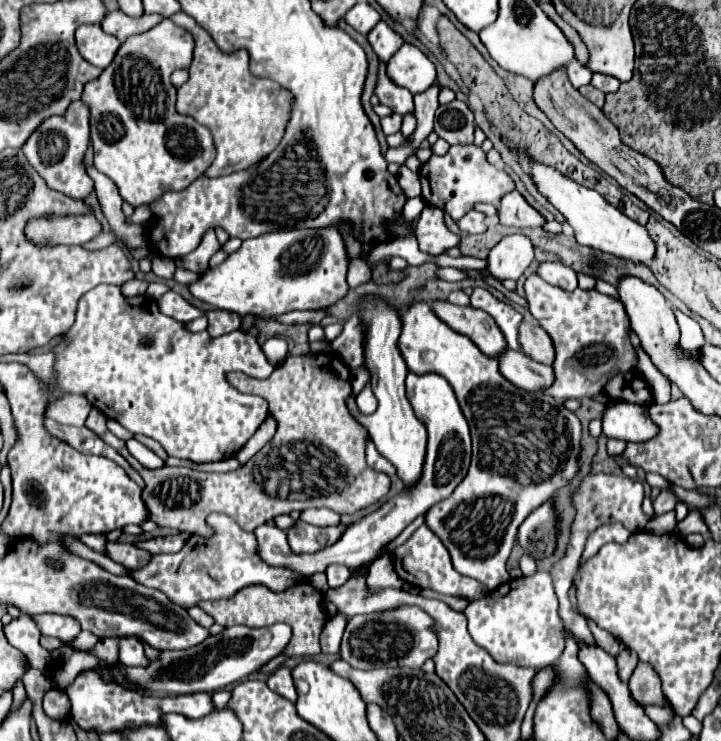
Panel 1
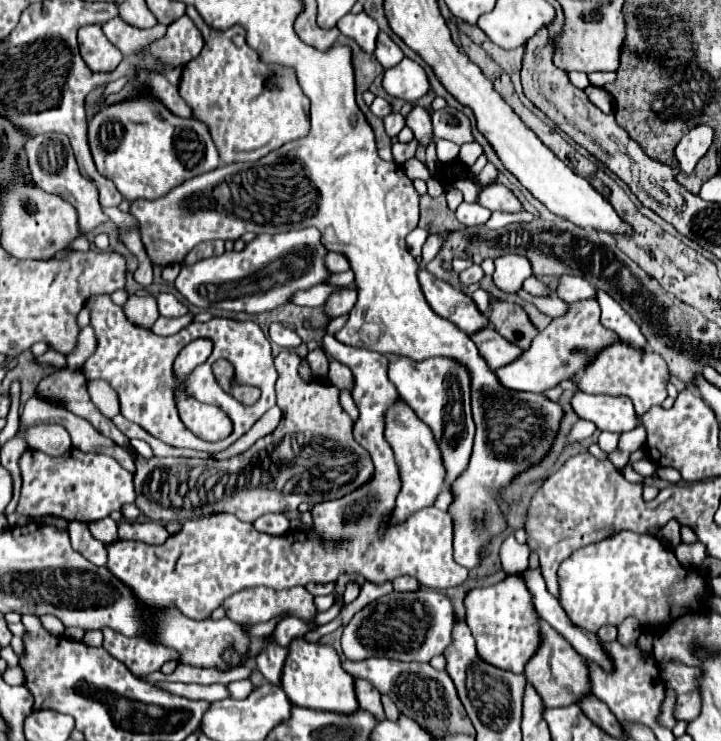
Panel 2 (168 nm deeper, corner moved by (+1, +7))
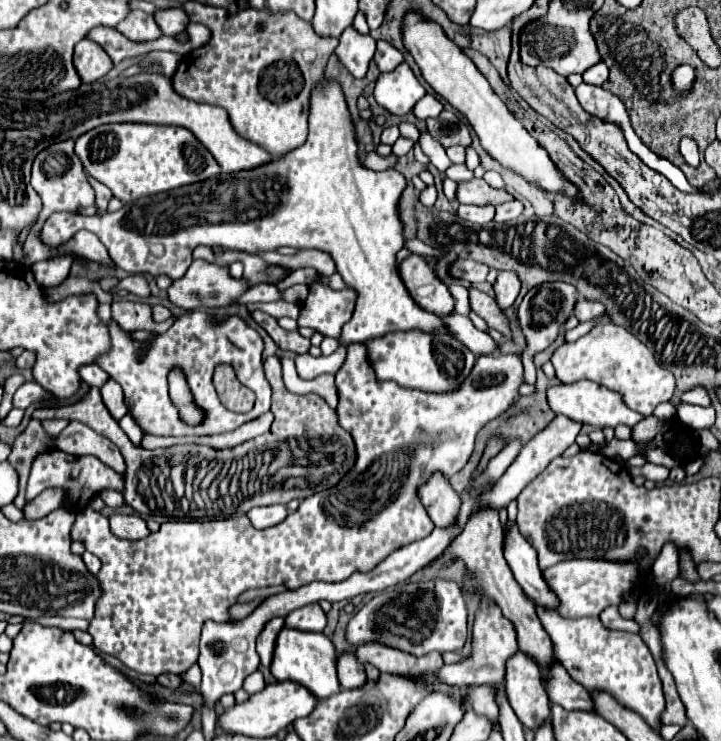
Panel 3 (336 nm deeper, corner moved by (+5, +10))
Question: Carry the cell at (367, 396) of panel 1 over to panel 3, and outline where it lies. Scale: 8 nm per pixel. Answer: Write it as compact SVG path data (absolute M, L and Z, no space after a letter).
M361 342L347 346L345 364L335 378L339 390L339 424L355 440L357 462L337 486L305 498L297 512L289 514L281 524L257 530L245 514L237 512L227 518L168 521L161 524L155 534L131 542L111 534L109 520L91 508L77 516L71 538L83 542L103 564L97 574L103 596L89 622L89 634L93 636L95 648L119 658L129 670L139 674L181 674L197 662L201 624L205 620L229 622L231 618L227 610L235 604L241 592L281 584L295 590L313 580L341 582L353 572L371 572L391 552L433 532L435 524L417 498L417 486L435 470L441 470L445 476L459 472L473 452L477 432L489 420L509 410L519 398L519 386L525 382L521 354L501 354L479 356L475 368L455 392L425 394L419 390L407 390L395 382L379 382L375 378L375 370L367 358L367 346Z

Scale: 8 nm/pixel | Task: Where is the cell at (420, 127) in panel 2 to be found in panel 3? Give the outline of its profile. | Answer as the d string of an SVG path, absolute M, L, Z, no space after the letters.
M427 130L419 134L419 146L421 146L421 150L429 156L429 162L431 162L437 170L445 172L445 168L451 164L451 160L447 158L445 148L443 148L439 142L435 142L435 140L431 138L431 134L427 134Z

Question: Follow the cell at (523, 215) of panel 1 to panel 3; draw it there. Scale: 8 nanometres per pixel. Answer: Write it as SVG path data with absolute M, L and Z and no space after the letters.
M473 178L469 182L459 182L457 200L461 204L475 204L475 206L487 206L487 204L491 204L491 206L497 206L497 204L513 200L513 196L507 190L491 188L485 180Z

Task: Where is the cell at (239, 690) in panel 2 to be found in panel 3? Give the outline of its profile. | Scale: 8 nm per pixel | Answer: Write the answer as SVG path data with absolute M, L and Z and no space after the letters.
M257 670L257 672L253 672L253 674L249 674L247 678L245 678L245 682L243 682L243 690L247 692L247 694L255 694L255 692L259 692L259 690L263 690L265 688L265 680L263 680L263 674Z

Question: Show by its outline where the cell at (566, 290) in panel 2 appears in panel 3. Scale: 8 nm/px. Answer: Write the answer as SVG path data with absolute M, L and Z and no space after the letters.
M577 298L573 314L579 318L579 322L591 320L595 316L601 316L605 312L605 306L601 302L591 302L589 298Z

